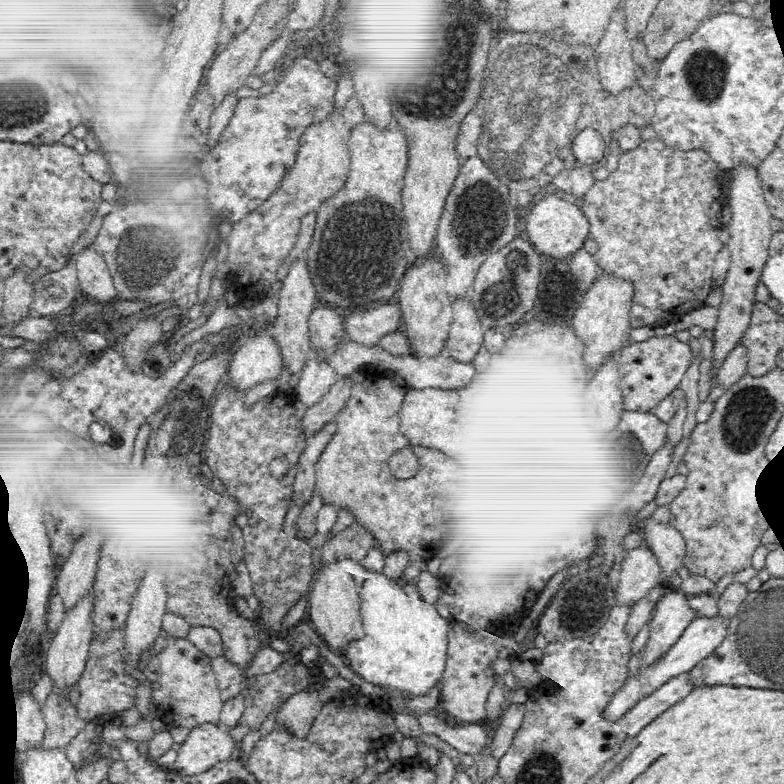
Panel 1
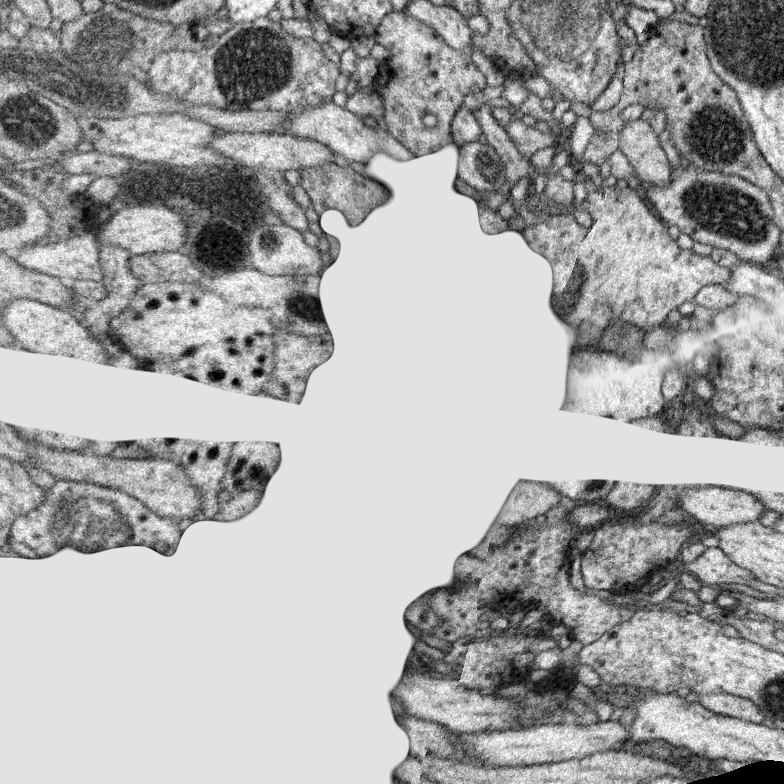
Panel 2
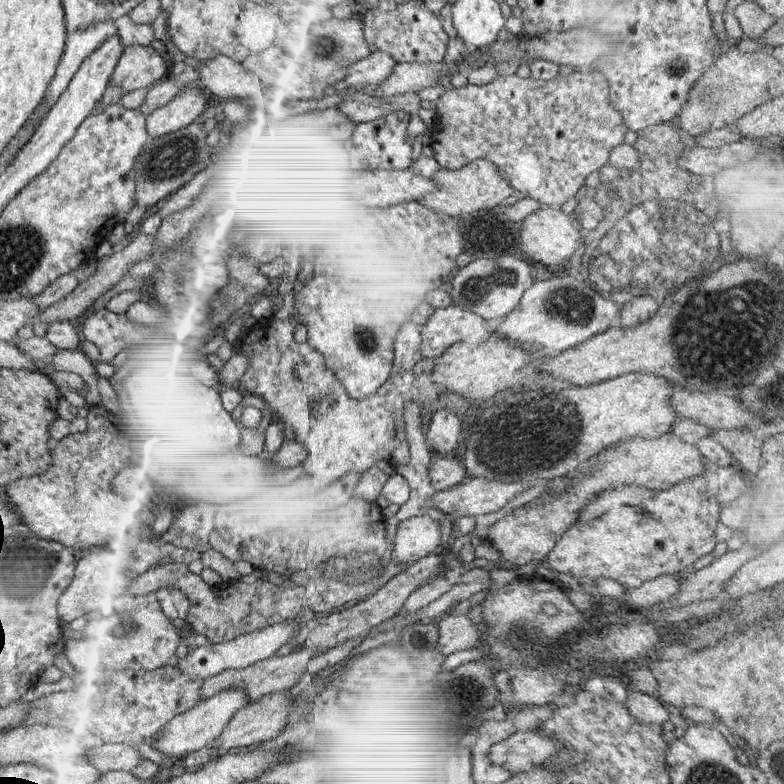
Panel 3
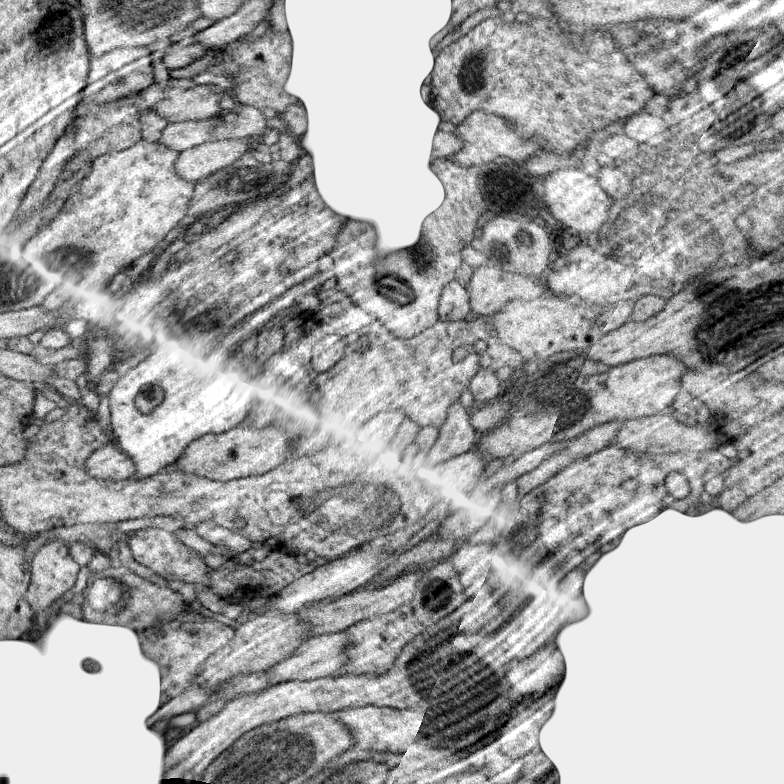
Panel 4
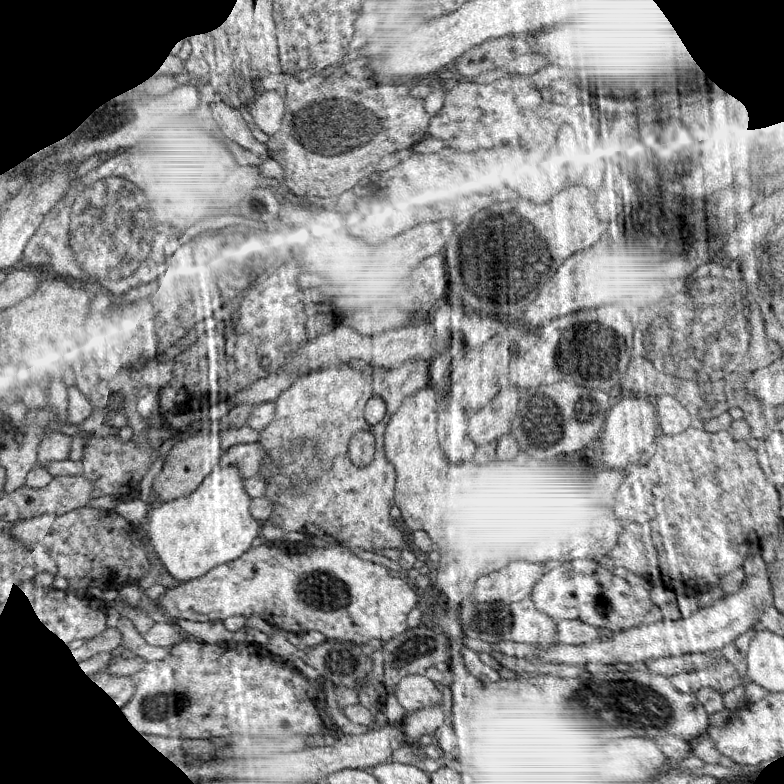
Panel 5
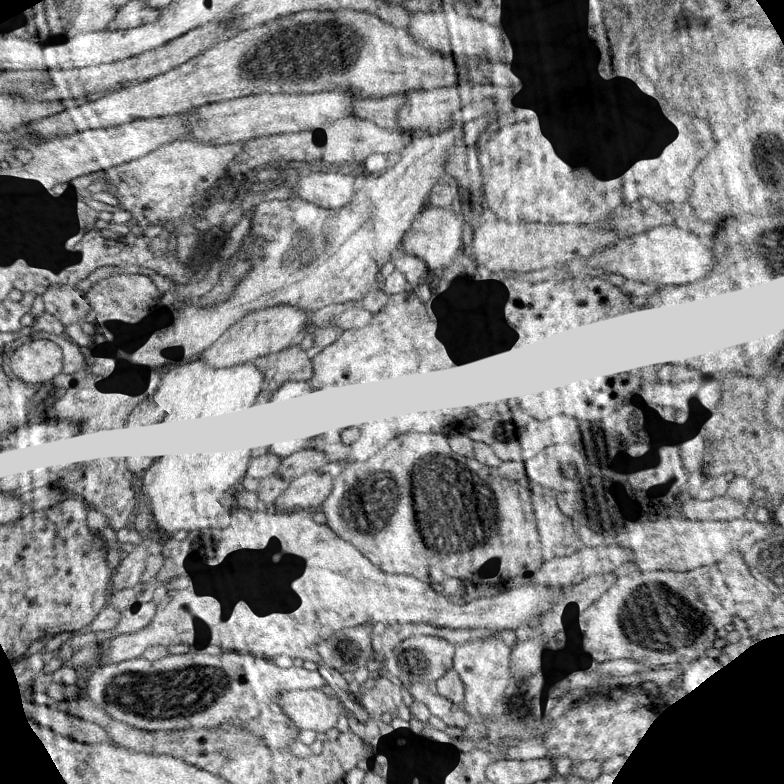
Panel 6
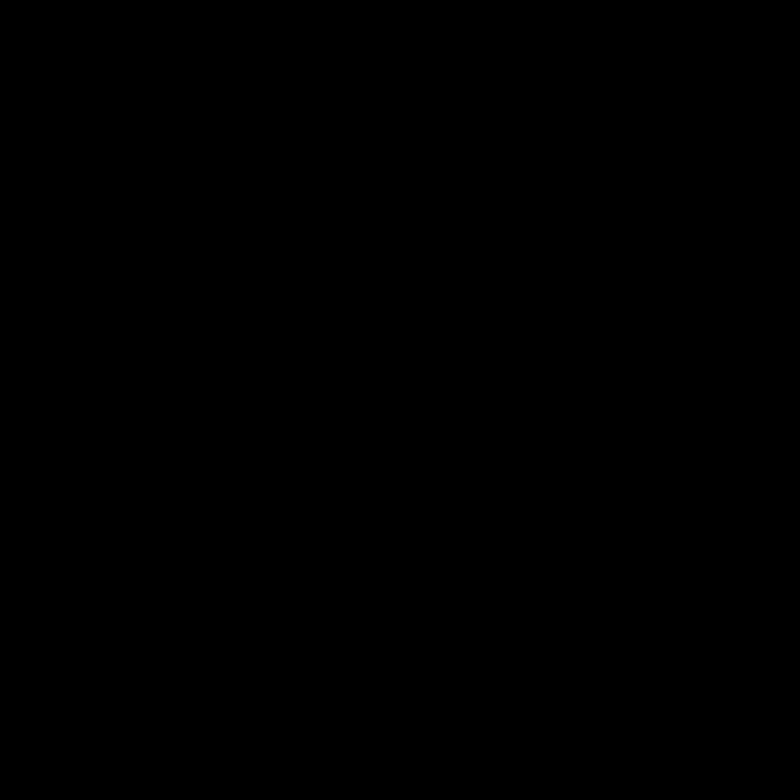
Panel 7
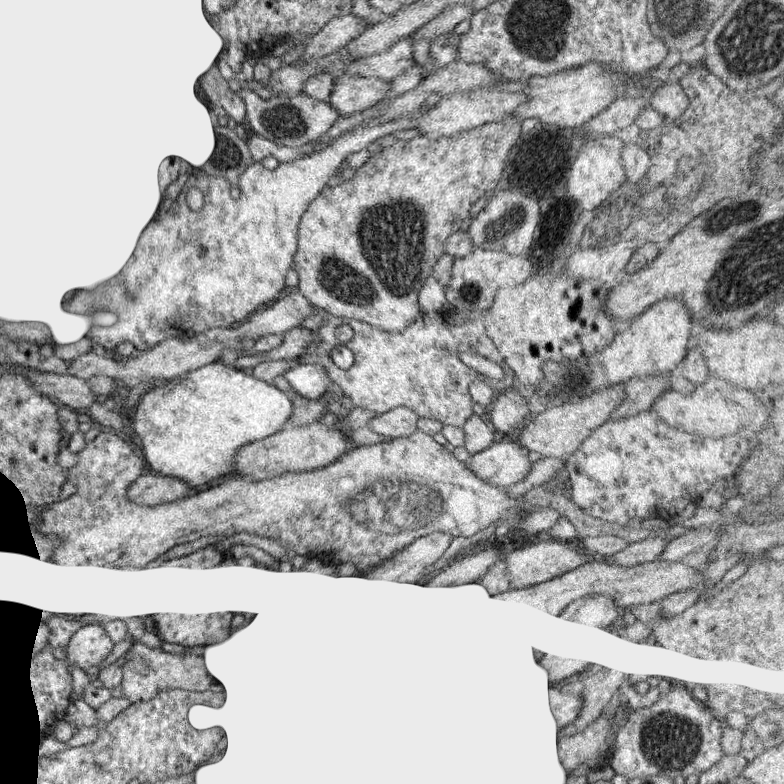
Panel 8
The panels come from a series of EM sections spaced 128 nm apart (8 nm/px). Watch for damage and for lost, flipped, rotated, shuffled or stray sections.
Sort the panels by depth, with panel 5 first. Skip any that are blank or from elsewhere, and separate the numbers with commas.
5, 1, 3, 4, 8, 6, 2

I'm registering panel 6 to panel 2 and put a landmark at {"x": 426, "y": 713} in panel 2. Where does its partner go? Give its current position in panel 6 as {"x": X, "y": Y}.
{"x": 216, "y": 139}

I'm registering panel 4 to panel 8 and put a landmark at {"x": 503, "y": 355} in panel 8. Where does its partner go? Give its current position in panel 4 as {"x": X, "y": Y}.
{"x": 522, "y": 354}

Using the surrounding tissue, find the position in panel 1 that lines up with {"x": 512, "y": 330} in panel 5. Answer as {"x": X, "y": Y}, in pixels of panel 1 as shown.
{"x": 418, "y": 291}

